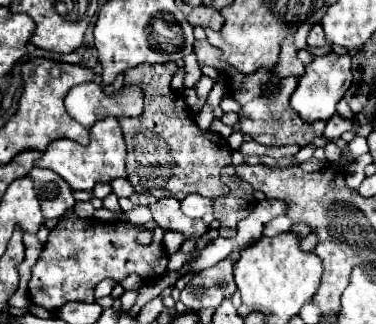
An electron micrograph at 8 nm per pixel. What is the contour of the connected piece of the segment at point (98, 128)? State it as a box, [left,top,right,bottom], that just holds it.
[35,117,125,191]

